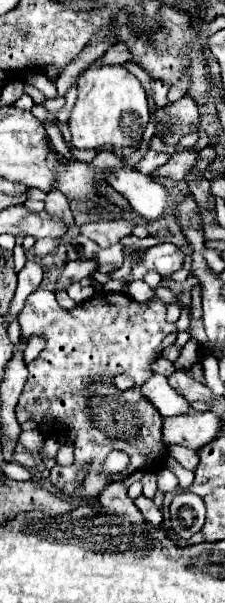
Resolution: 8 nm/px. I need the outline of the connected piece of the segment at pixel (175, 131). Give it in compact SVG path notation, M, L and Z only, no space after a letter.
M189 96L175 104L155 108L151 118L155 120L155 136L161 138L167 148L177 146L179 140L187 134L199 134L201 128L199 108L195 102L191 102Z

